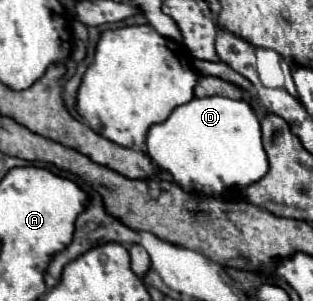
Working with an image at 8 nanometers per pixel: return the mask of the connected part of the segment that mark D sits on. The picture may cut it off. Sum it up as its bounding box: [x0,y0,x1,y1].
[146,97,268,197]

